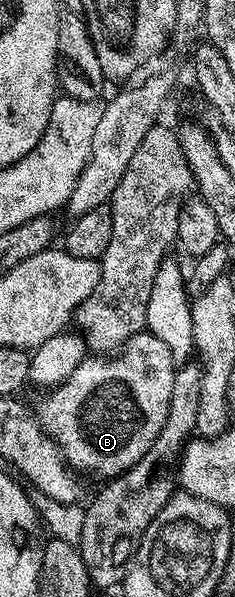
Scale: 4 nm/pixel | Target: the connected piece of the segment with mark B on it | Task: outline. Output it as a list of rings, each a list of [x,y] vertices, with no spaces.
[[[149,332],[135,334],[128,339],[122,352],[85,357],[65,382],[49,389],[38,409],[40,426],[54,439],[61,456],[73,470],[81,475],[93,474],[96,478],[104,478],[100,480],[111,480],[129,470],[150,444],[154,444],[158,432],[162,432],[162,424],[166,424],[170,412],[176,368],[170,349],[162,340]]]

